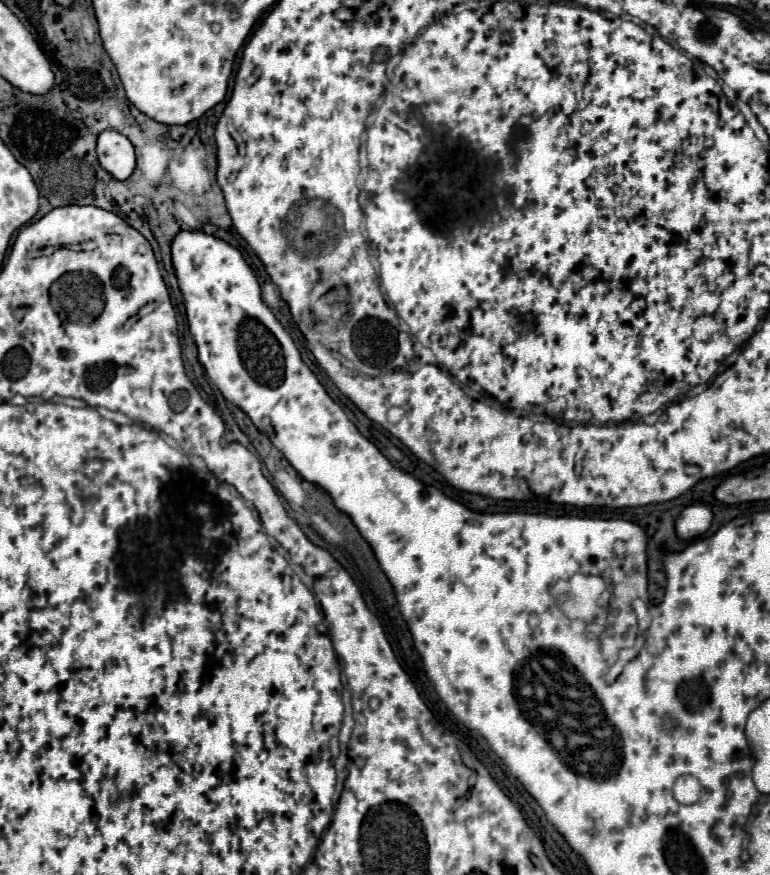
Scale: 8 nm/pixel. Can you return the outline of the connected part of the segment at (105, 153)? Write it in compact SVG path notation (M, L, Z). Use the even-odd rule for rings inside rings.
M104 130L98 136L96 152L100 166L108 170L116 180L126 180L134 172L134 146L124 134L116 130Z

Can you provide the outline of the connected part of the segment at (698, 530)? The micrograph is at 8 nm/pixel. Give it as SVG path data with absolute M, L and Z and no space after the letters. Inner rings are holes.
M702 504L688 506L676 518L676 536L680 540L698 538L708 532L710 524L712 524L712 512L706 506Z

